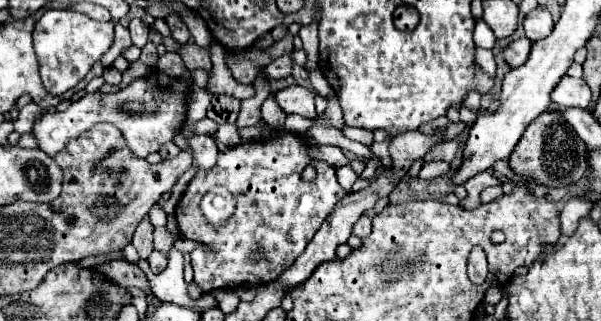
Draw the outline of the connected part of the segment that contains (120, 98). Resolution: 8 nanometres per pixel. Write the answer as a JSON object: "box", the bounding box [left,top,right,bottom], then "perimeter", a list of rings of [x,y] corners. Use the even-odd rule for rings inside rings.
{"box":[32,70,190,158],"perimeter":[[[154,70],[148,76],[134,78],[126,88],[120,88],[118,92],[86,94],[84,98],[72,102],[64,112],[46,112],[40,120],[36,120],[32,134],[36,136],[40,150],[44,150],[48,156],[54,156],[66,148],[70,140],[76,140],[94,124],[110,122],[122,132],[128,148],[136,156],[146,158],[148,154],[158,152],[160,146],[170,142],[182,130],[188,112],[188,92],[190,84],[184,78],[174,78],[162,70]]]}

